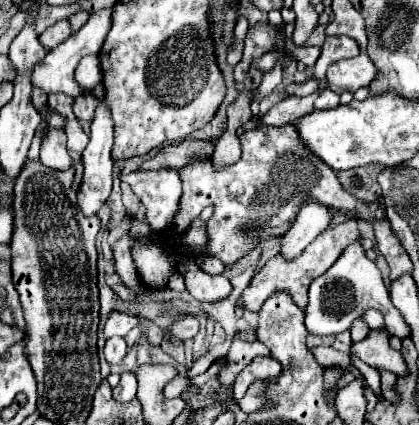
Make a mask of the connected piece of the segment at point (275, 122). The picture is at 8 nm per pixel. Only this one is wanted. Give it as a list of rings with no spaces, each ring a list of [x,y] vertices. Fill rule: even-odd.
[[[313,92],[313,94],[305,96],[305,98],[285,98],[285,100],[281,100],[267,114],[261,116],[261,124],[281,128],[281,126],[285,126],[289,122],[301,120],[301,116],[305,116],[305,114],[315,110],[313,104],[315,104],[319,94],[321,92]]]

